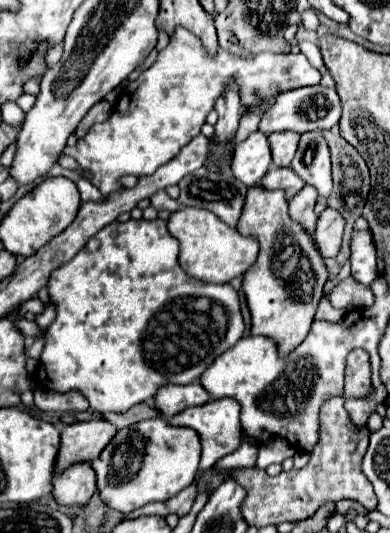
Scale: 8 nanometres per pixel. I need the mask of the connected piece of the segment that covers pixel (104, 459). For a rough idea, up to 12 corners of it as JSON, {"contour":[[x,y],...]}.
{"contour":[[145,420],[91,462],[123,514],[169,500],[199,470],[191,428]]}

